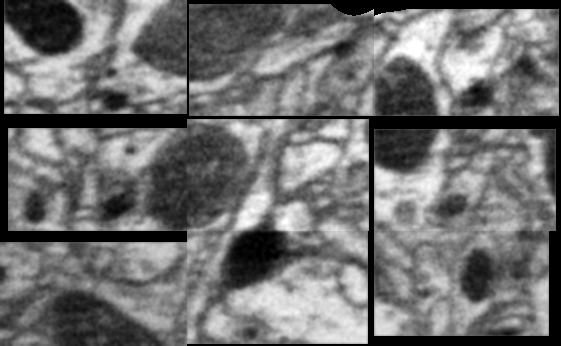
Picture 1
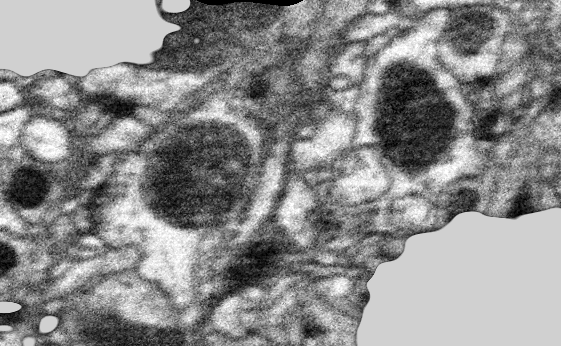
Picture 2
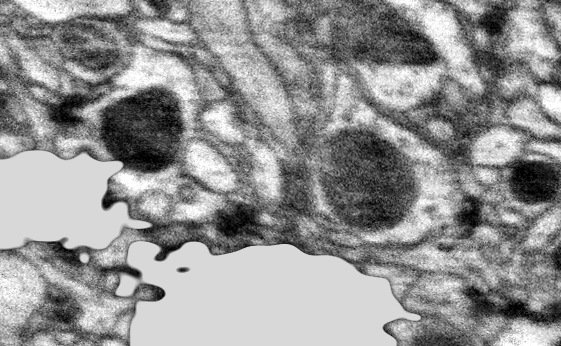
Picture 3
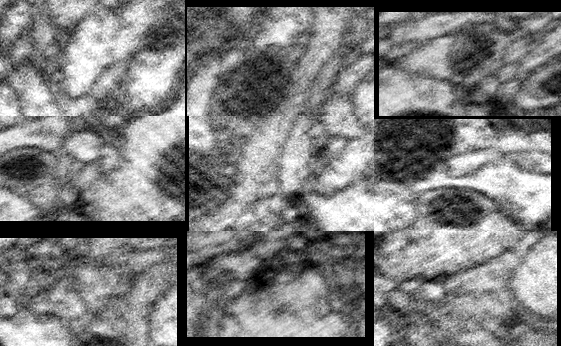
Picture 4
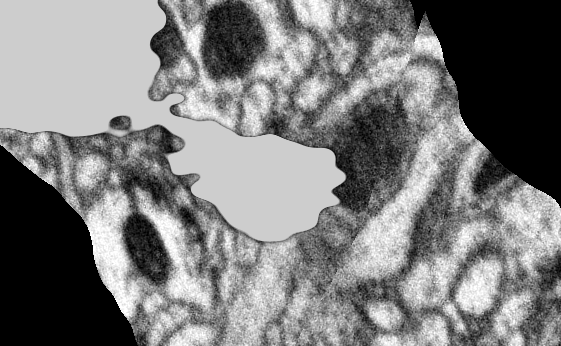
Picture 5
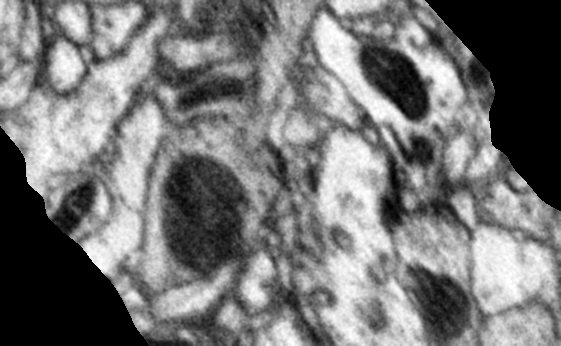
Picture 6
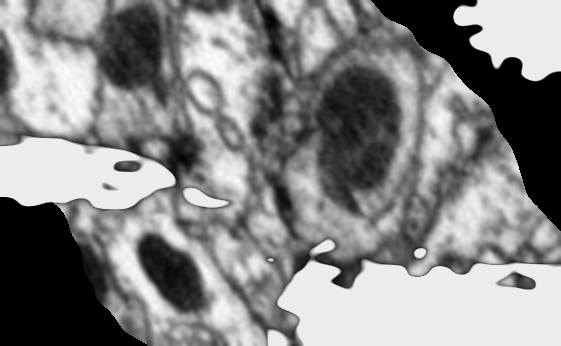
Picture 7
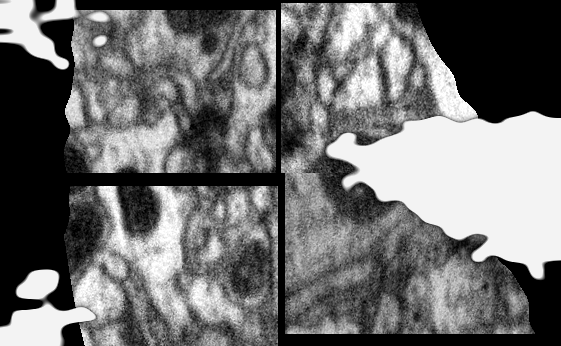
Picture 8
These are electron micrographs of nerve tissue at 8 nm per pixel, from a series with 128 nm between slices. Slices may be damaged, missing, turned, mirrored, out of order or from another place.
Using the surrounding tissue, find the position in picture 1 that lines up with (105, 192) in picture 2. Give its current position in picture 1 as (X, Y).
(110, 205)

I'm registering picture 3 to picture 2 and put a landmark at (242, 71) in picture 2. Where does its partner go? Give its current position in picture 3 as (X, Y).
(318, 71)

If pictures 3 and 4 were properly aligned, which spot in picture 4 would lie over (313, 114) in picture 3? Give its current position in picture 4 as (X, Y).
(243, 118)

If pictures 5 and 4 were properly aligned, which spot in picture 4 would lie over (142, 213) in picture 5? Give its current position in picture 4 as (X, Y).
(309, 296)

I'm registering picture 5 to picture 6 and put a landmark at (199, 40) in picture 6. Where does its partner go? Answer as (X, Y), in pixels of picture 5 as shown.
(344, 309)

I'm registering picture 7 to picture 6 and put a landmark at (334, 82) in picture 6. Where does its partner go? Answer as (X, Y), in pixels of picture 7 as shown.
(235, 278)

